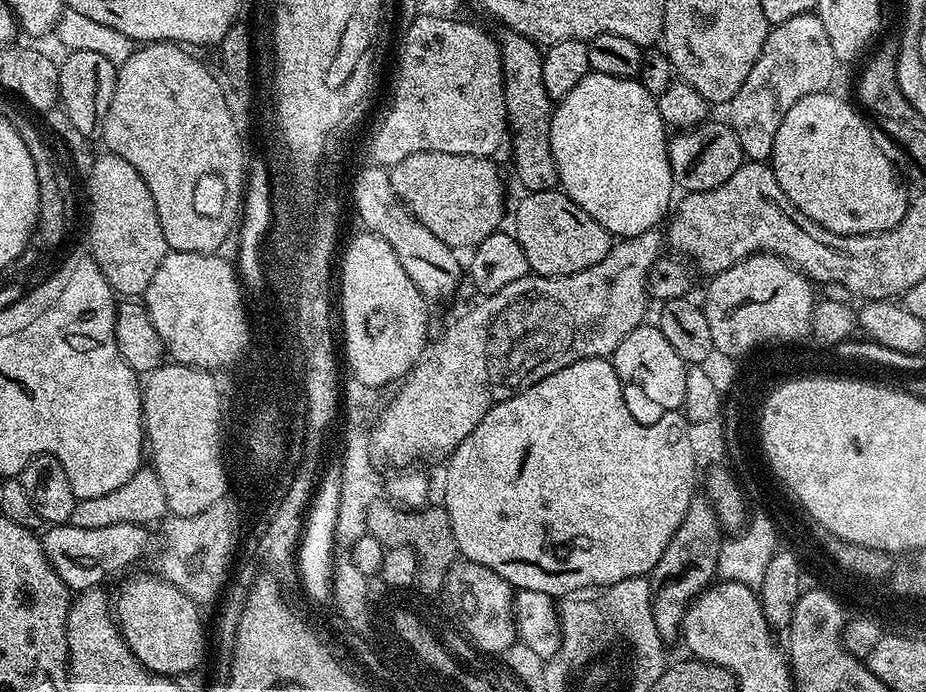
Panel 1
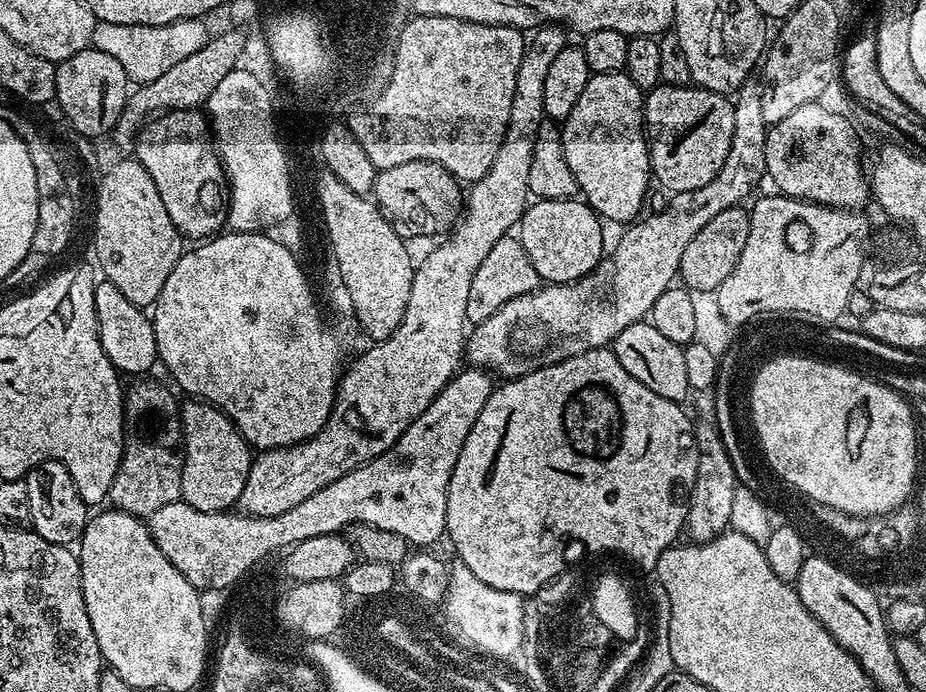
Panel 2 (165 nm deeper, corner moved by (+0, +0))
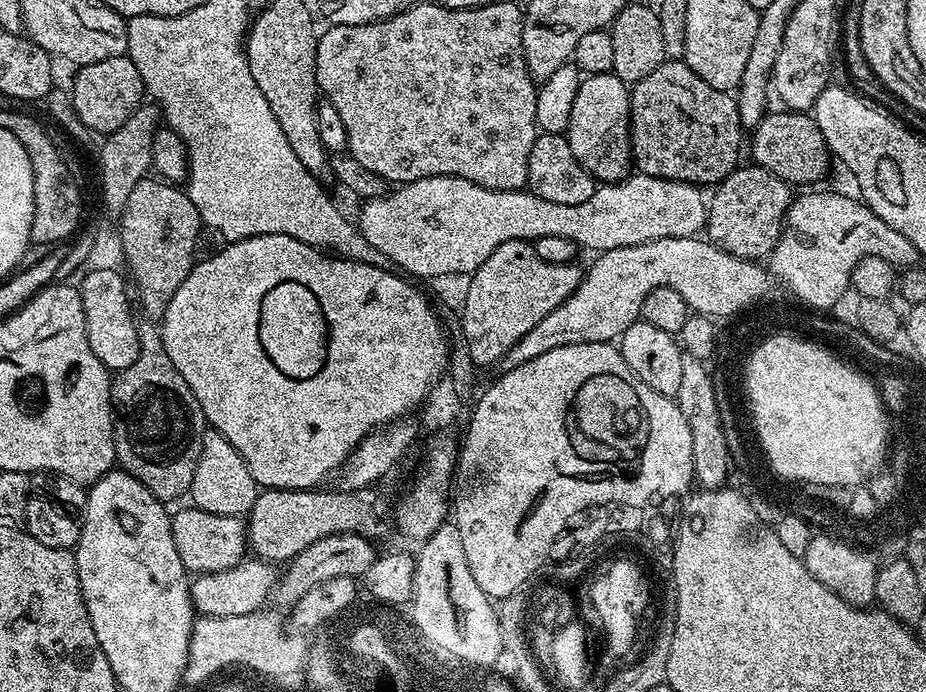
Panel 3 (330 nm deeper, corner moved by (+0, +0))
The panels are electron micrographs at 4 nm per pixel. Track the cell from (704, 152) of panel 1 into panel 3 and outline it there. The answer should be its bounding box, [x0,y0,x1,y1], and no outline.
[628,59,742,186]

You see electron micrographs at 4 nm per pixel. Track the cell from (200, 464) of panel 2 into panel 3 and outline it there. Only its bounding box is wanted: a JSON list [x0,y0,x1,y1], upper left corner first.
[190,431,258,517]

